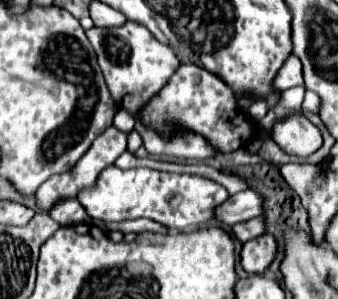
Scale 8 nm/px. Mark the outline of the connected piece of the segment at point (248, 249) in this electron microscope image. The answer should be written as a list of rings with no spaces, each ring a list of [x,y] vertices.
[[[263,234],[251,242],[245,242],[241,248],[243,270],[251,274],[263,274],[265,268],[275,258],[275,250],[277,250],[277,242],[269,234]]]

